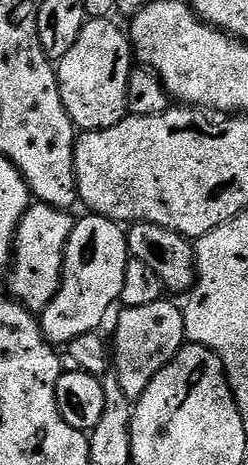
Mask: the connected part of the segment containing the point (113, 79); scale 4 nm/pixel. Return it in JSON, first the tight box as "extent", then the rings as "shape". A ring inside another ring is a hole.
{"extent":[57,17,133,131],"shape":[[[105,17],[87,20],[81,27],[81,35],[77,35],[77,43],[73,43],[73,47],[69,47],[69,52],[57,63],[61,97],[69,111],[71,121],[79,131],[108,129],[121,123],[123,118],[128,116],[127,92],[133,68],[133,50],[130,36],[124,30],[122,33],[113,22],[114,20]]]}

